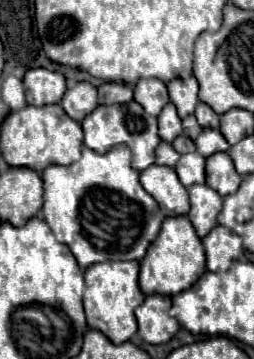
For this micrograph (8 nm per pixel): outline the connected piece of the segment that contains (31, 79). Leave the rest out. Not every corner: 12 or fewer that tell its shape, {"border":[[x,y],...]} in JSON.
{"border":[[58,71],[24,75],[28,105],[60,103],[66,79]]}

